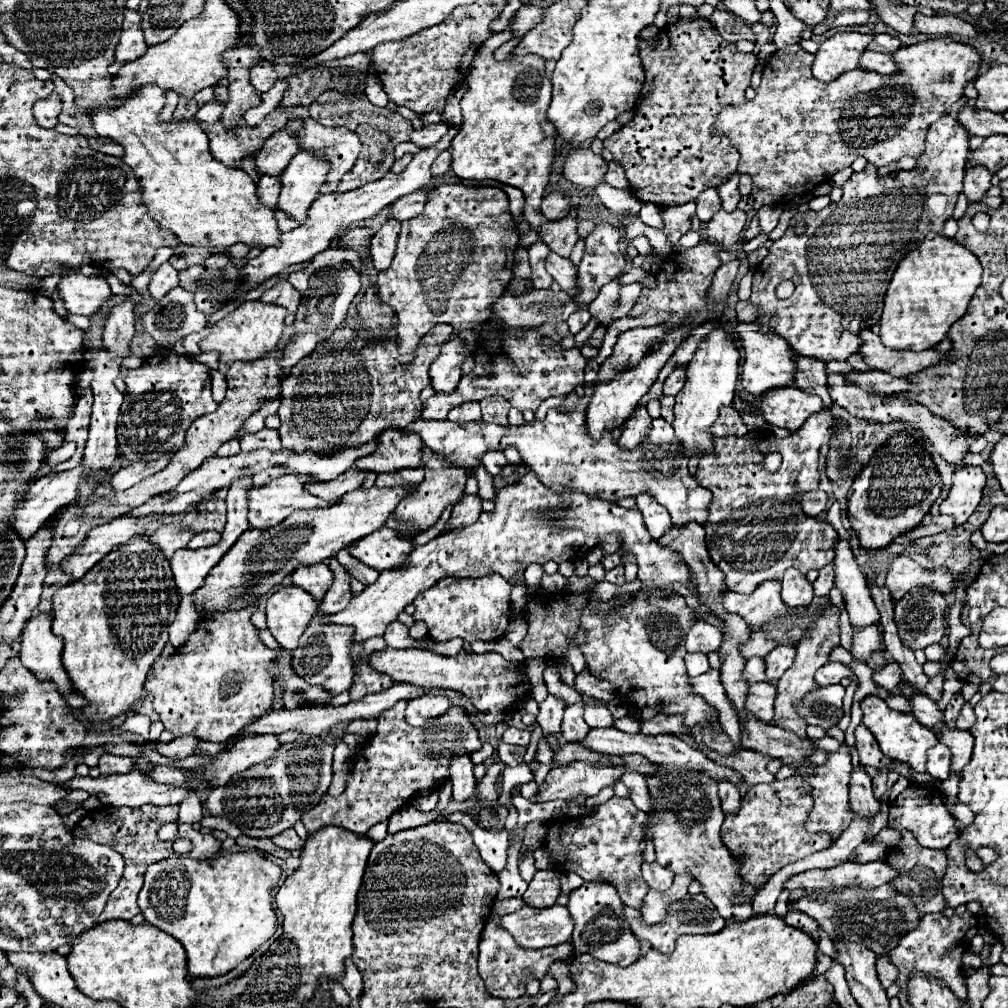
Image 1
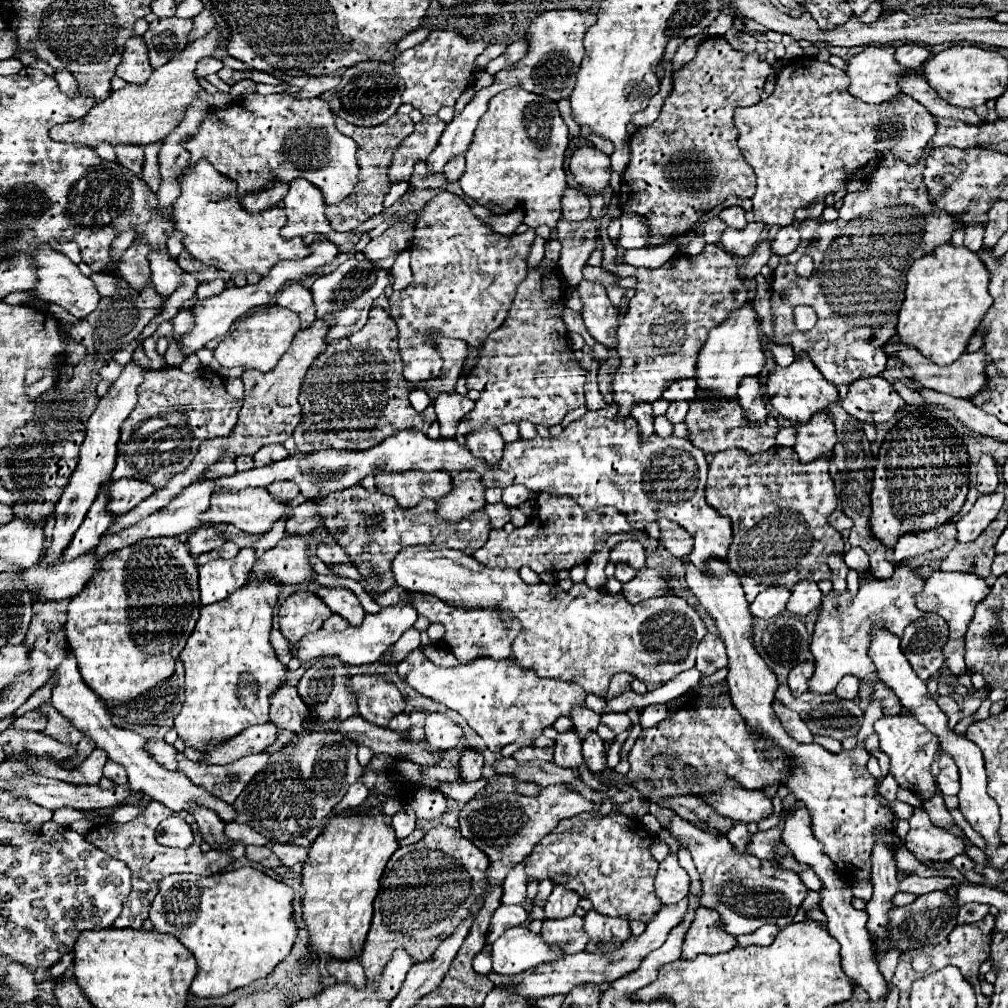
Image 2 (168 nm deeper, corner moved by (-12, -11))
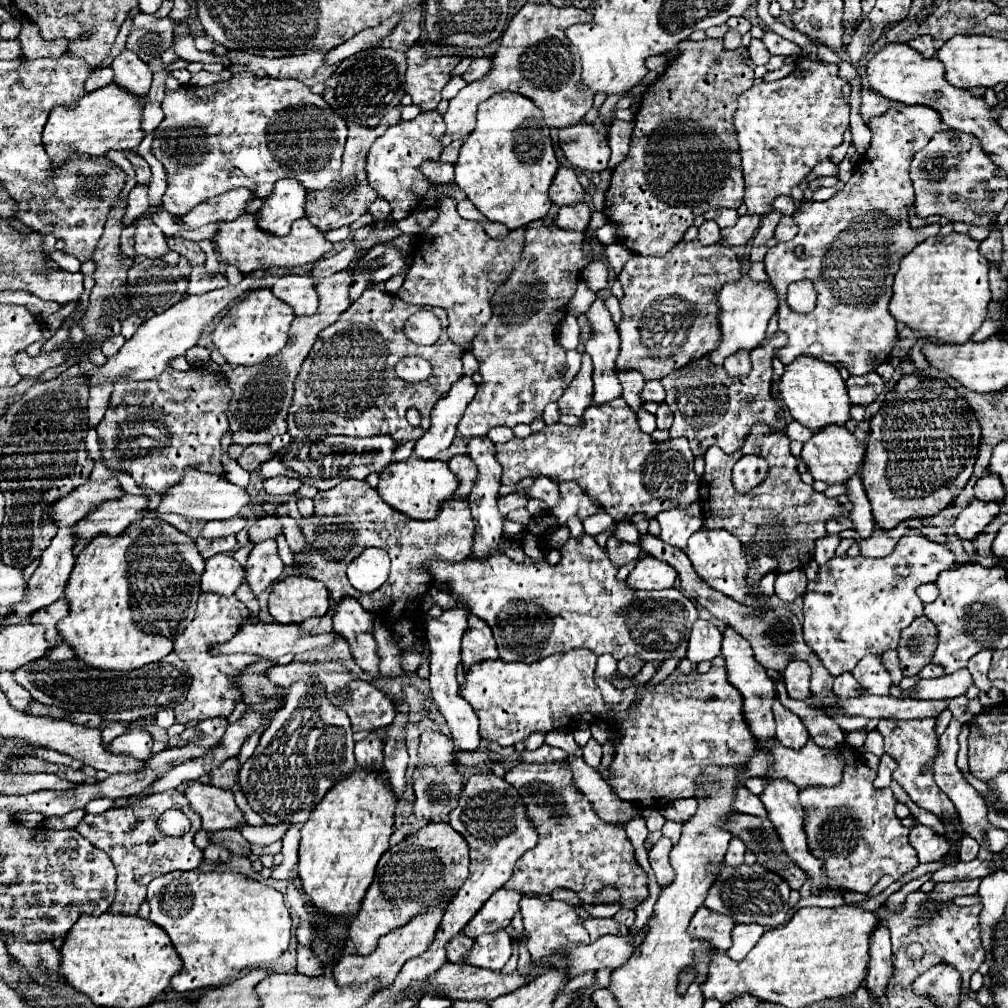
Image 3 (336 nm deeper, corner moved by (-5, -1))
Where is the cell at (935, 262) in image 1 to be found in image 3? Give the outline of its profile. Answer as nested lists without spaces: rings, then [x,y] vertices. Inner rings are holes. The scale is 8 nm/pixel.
[[[951,233],[947,237],[937,235],[931,239],[925,239],[917,249],[913,249],[909,255],[901,259],[899,271],[893,281],[893,297],[889,301],[889,313],[911,327],[917,333],[925,333],[927,337],[945,341],[945,343],[965,343],[971,339],[971,335],[981,327],[981,323],[987,317],[987,305],[991,301],[991,289],[987,281],[989,263],[979,253],[979,243],[973,241],[969,235],[963,233]]]

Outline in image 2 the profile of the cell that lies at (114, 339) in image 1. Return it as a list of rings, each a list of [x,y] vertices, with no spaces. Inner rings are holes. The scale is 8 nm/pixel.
[[[134,359],[124,365],[120,377],[116,383],[108,389],[108,393],[100,399],[96,411],[92,413],[88,427],[86,427],[86,439],[80,445],[80,461],[76,471],[70,477],[70,483],[66,485],[60,501],[56,503],[56,525],[54,525],[54,535],[52,535],[52,545],[46,551],[42,559],[42,567],[52,567],[54,563],[62,561],[62,555],[66,547],[72,541],[72,535],[84,521],[84,515],[88,513],[88,507],[92,505],[92,499],[96,499],[96,491],[100,489],[100,483],[108,479],[108,471],[114,469],[116,463],[116,445],[120,439],[120,427],[128,419],[130,411],[136,407],[136,389],[142,383],[142,373],[144,367],[140,367]]]

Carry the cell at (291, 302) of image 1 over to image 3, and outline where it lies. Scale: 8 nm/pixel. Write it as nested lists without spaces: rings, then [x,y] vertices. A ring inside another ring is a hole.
[[[283,275],[271,291],[277,299],[293,307],[295,315],[313,315],[319,307],[315,281],[309,275]]]

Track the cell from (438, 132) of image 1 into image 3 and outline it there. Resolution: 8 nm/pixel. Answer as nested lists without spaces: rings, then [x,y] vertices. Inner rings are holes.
[[[423,111],[413,121],[399,121],[389,127],[367,151],[367,183],[377,189],[377,195],[391,205],[391,219],[401,221],[409,217],[425,197],[431,181],[419,171],[425,161],[439,161],[443,153],[441,137],[445,133],[445,121],[437,111]]]

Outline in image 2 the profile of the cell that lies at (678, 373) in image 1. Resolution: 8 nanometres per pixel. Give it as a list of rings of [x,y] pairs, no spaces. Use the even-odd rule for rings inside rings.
[[[672,401],[668,411],[666,411],[666,417],[672,421],[672,423],[680,423],[686,419],[686,413],[688,413],[688,407],[690,407],[690,401]]]

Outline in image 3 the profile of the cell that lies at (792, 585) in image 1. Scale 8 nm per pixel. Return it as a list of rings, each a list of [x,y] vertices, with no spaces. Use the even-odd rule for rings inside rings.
[[[803,569],[779,573],[775,581],[775,593],[783,601],[795,601],[805,593],[805,587],[807,587],[807,577]]]

